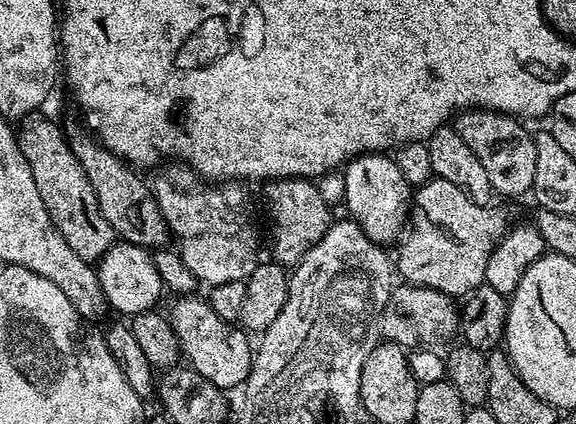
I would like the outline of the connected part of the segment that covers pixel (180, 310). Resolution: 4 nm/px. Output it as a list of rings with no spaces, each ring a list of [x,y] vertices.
[[[197,294],[180,297],[173,308],[173,316],[171,315],[171,323],[181,343],[184,359],[187,364],[189,360],[188,367],[196,375],[211,382],[216,388],[240,389],[248,380],[249,372],[253,368],[254,345],[252,343],[249,345],[250,337],[244,327],[219,318],[211,310],[208,299],[201,297],[200,300],[199,297]]]

